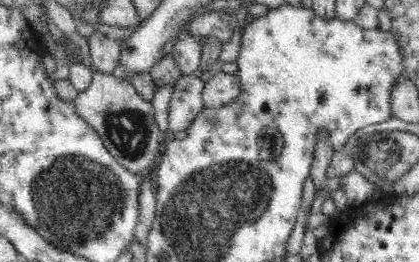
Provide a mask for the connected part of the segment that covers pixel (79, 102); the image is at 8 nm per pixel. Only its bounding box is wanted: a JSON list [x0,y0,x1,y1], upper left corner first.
[72,69,162,173]

